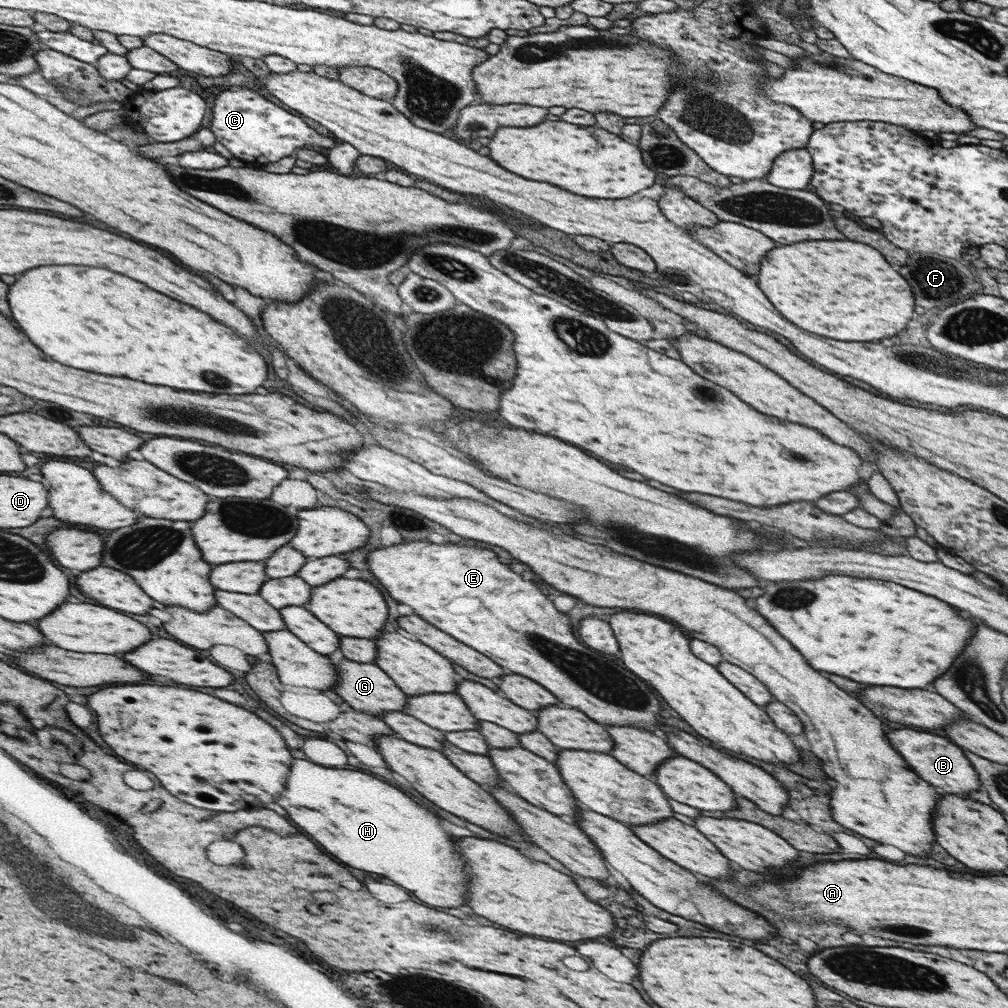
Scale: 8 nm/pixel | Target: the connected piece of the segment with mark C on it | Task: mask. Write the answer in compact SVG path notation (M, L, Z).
M240 86L240 88L228 88L228 92L222 92L214 98L214 104L212 110L210 110L210 119L208 122L208 128L214 133L216 140L226 146L234 158L239 159L243 164L250 162L260 162L260 164L268 164L270 162L278 162L281 158L286 158L296 152L298 148L315 148L320 146L322 149L328 148L332 150L334 147L340 144L340 140L332 140L332 136L318 134L316 130L313 130L306 124L305 120L302 120L302 116L294 116L294 112L286 112L282 110L280 106L268 102L266 97L260 96L260 94L248 87Z

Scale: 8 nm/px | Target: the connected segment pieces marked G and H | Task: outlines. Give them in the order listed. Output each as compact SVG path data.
M343 657L335 664L335 670L339 670L339 684L334 686L334 692L341 696L352 708L366 714L376 715L388 712L388 710L402 710L406 704L406 694L374 664L360 664L352 662L352 659Z
M296 759L291 766L287 788L280 793L280 806L296 822L296 826L300 826L306 834L320 842L324 850L340 858L344 864L390 878L392 883L410 890L425 905L435 909L456 908L466 904L466 880L471 878L469 872L466 874L468 870L464 870L460 856L454 852L454 838L440 826L438 816L410 800L398 788L392 788L390 784L364 772L324 768L320 763Z

